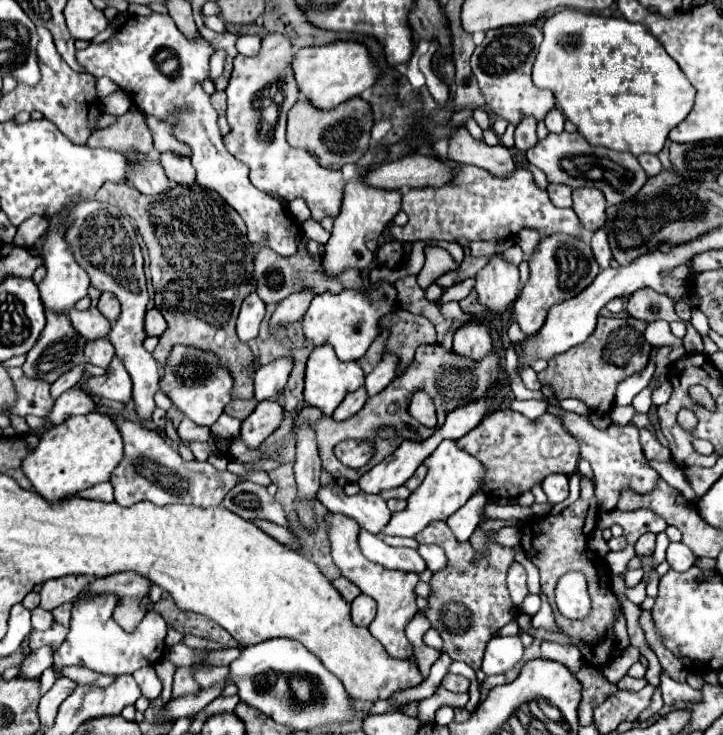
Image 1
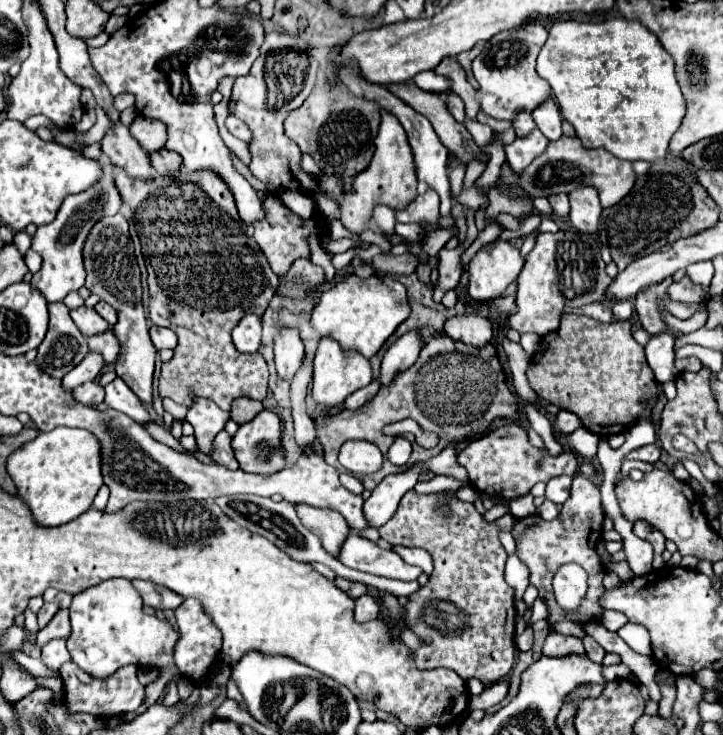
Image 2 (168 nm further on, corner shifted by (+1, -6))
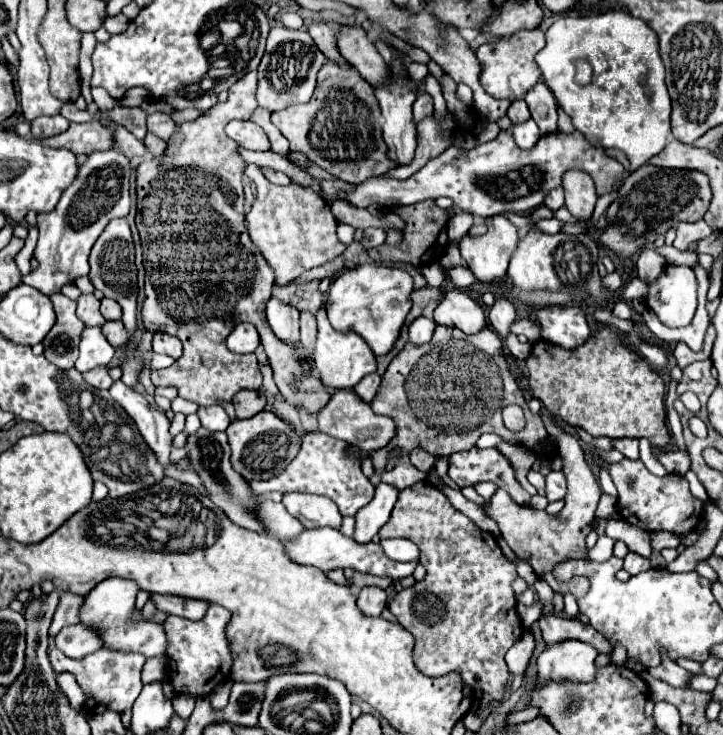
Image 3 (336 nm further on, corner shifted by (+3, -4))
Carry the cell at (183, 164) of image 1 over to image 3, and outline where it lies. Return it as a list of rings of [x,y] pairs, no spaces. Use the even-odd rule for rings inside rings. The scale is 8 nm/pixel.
[[[147,133],[147,137],[143,139],[143,143],[145,143],[145,147],[149,149],[149,153],[151,153],[153,157],[163,155],[163,151],[165,151],[165,147],[167,147],[167,143],[161,141],[161,139],[159,139],[157,135],[153,135],[153,133]]]

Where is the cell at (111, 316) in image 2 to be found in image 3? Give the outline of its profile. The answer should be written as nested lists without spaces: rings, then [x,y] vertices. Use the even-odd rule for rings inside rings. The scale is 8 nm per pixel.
[[[103,299],[101,301],[101,313],[103,313],[103,317],[105,319],[119,319],[121,317],[121,305],[117,303],[117,301],[113,301],[113,299]]]

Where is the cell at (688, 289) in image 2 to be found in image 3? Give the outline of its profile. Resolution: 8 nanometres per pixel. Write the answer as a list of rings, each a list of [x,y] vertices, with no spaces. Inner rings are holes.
[[[665,265],[661,275],[649,285],[645,303],[665,327],[689,325],[697,309],[697,279],[695,279],[693,269],[687,265]]]

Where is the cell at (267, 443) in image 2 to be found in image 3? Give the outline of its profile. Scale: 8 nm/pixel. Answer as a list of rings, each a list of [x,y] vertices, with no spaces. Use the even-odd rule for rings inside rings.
[[[261,411],[251,419],[235,419],[225,433],[231,447],[231,465],[249,481],[267,481],[277,477],[301,449],[301,437],[295,429],[271,411]]]

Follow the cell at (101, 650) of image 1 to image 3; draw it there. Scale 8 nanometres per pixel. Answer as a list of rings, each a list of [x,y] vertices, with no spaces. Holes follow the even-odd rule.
[[[113,577],[113,579],[101,581],[101,585],[97,585],[93,593],[85,597],[85,603],[81,607],[81,623],[100,629],[105,649],[139,651],[145,657],[163,657],[167,649],[167,635],[163,625],[157,625],[149,620],[137,622],[132,619],[137,591],[139,587],[129,579]]]

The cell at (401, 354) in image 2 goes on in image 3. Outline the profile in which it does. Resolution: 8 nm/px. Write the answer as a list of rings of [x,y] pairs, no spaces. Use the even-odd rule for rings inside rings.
[[[419,317],[409,325],[409,343],[413,345],[423,345],[427,341],[431,341],[433,331],[435,331],[437,323],[433,319],[427,317]]]

